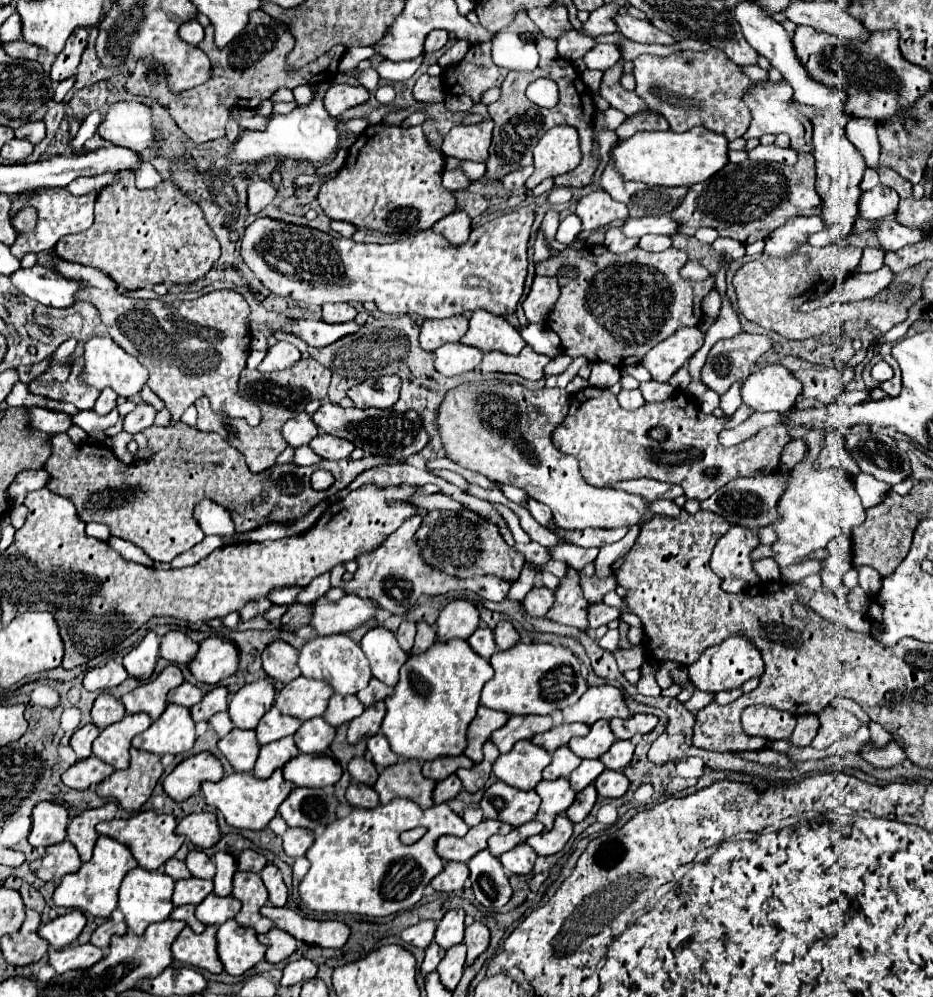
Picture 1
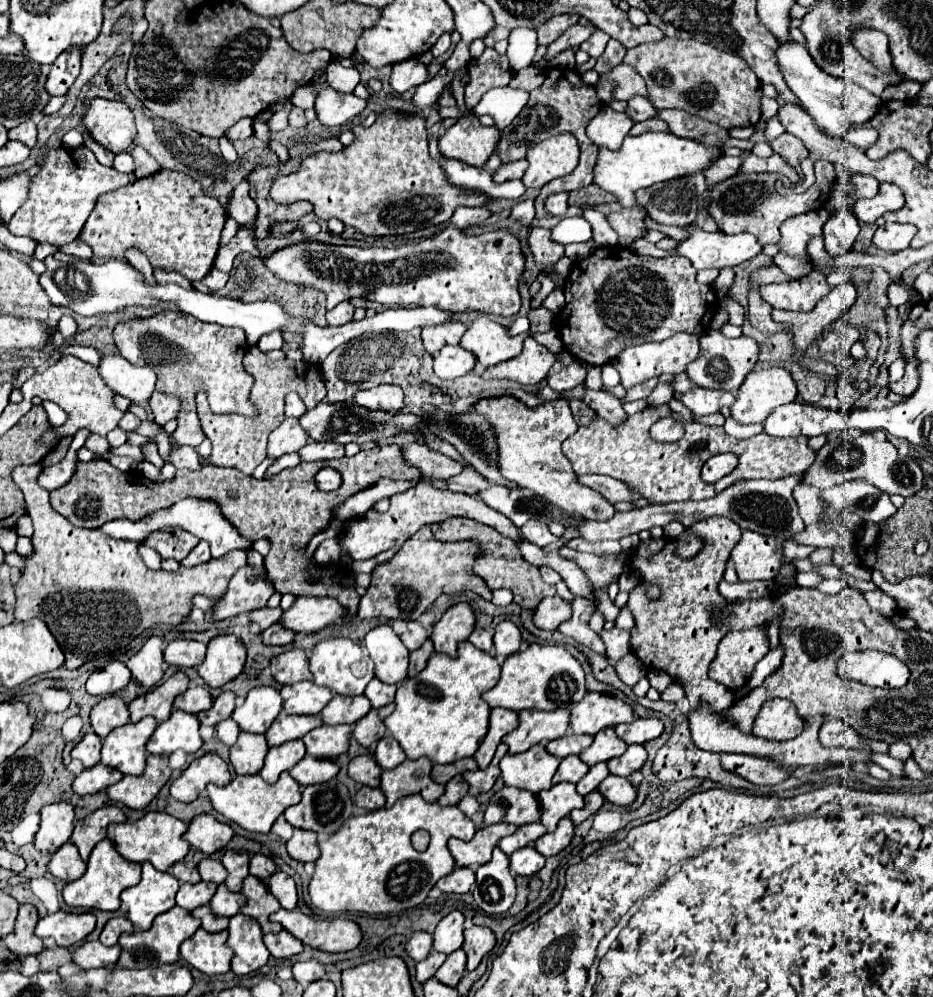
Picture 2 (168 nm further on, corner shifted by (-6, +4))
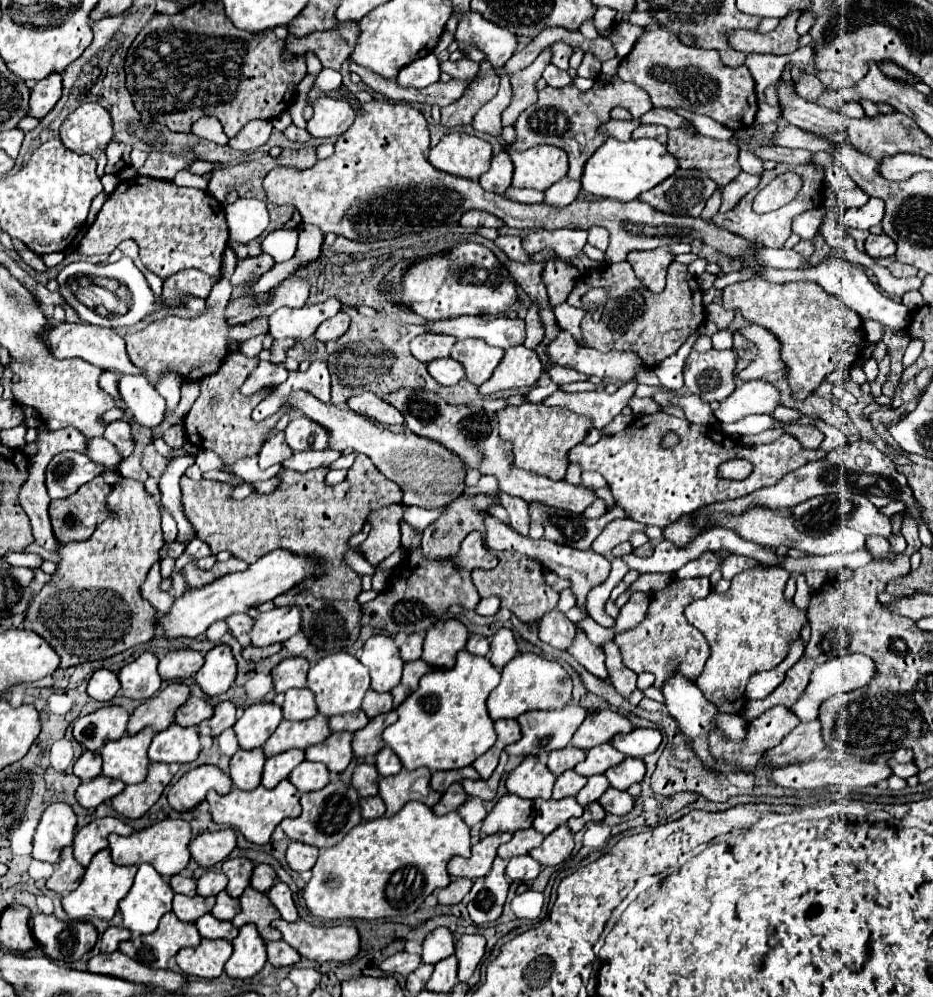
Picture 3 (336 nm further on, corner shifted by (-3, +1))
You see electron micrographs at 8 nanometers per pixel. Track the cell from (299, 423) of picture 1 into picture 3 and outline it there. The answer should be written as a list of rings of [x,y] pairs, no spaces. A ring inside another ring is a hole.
[[[281,431],[281,433],[273,435],[269,441],[265,441],[263,449],[259,451],[259,467],[267,469],[275,463],[283,463],[291,455],[293,455],[293,449],[289,449],[289,445],[285,445],[285,433]]]

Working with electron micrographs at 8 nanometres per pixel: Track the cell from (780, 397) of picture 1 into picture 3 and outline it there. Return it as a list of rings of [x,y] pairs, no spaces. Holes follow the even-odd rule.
[[[741,381],[737,383],[737,389],[725,401],[721,401],[721,407],[715,411],[715,417],[721,423],[735,423],[747,415],[773,413],[779,405],[779,399],[781,391],[767,381]]]

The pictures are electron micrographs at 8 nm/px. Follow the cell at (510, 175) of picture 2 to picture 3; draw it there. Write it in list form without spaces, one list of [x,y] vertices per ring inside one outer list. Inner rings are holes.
[[[501,151],[493,155],[491,169],[481,175],[479,183],[485,191],[493,191],[501,195],[511,185],[511,177],[513,177],[513,161],[505,151]]]

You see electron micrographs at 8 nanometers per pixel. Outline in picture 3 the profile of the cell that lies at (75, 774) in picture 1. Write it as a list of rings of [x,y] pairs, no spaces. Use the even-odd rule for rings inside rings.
[[[99,775],[99,777],[95,777],[89,783],[81,783],[77,787],[77,791],[75,791],[75,799],[77,799],[77,803],[81,807],[95,809],[99,803],[103,803],[103,801],[115,797],[117,793],[121,793],[123,787],[125,787],[123,781]]]

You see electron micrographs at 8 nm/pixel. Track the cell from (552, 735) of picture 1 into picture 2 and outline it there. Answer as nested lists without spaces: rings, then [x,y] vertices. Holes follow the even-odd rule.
[[[570,734],[570,736],[564,736],[564,738],[558,738],[558,740],[552,740],[546,744],[546,750],[548,754],[556,756],[556,758],[566,758],[566,756],[578,756],[582,750],[590,748],[592,744],[592,738],[590,736],[576,736],[576,734]]]

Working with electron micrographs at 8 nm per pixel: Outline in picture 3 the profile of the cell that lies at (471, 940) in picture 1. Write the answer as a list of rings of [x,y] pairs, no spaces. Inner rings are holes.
[[[463,935],[455,943],[455,955],[459,959],[459,981],[467,981],[477,969],[479,961],[485,953],[485,937],[483,935]]]

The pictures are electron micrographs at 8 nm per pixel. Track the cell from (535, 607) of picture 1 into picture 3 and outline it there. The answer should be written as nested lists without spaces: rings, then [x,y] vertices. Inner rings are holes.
[[[557,609],[545,613],[545,617],[541,617],[539,629],[537,629],[539,639],[543,643],[549,643],[555,649],[567,649],[575,637],[575,631],[577,631],[575,623],[569,621],[565,617],[565,613],[561,613]]]

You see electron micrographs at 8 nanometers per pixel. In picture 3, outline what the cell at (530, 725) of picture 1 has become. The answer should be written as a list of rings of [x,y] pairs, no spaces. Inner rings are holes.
[[[567,705],[559,711],[527,711],[517,719],[523,733],[521,739],[507,745],[505,751],[509,757],[545,757],[553,749],[563,749],[583,723],[585,715],[587,711],[575,705]]]

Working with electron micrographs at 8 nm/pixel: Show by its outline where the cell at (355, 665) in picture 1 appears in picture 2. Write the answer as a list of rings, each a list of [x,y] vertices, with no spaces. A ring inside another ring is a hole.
[[[328,638],[316,644],[310,656],[310,672],[314,674],[314,682],[320,686],[328,686],[334,694],[340,696],[358,696],[364,694],[364,688],[374,678],[374,664],[364,654],[362,646],[354,644],[350,638]]]

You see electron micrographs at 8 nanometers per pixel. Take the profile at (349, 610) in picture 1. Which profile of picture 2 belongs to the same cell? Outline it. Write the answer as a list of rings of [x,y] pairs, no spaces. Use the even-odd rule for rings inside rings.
[[[300,596],[286,612],[282,612],[278,624],[284,626],[286,630],[302,634],[302,632],[318,632],[342,618],[344,608],[334,598]]]

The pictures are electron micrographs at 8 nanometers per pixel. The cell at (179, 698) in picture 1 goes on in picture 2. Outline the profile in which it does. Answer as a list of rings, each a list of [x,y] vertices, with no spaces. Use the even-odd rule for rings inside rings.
[[[192,686],[182,696],[178,696],[174,700],[174,708],[182,710],[182,712],[188,712],[188,714],[198,714],[198,712],[204,712],[204,710],[212,708],[212,696],[206,688]]]

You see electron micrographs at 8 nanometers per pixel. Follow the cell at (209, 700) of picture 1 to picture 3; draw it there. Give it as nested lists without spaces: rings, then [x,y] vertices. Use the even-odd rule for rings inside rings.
[[[221,701],[219,705],[215,705],[215,713],[211,719],[205,719],[199,725],[199,733],[201,735],[211,735],[217,737],[219,733],[223,733],[225,729],[233,727],[237,721],[235,717],[235,705],[231,701]]]

